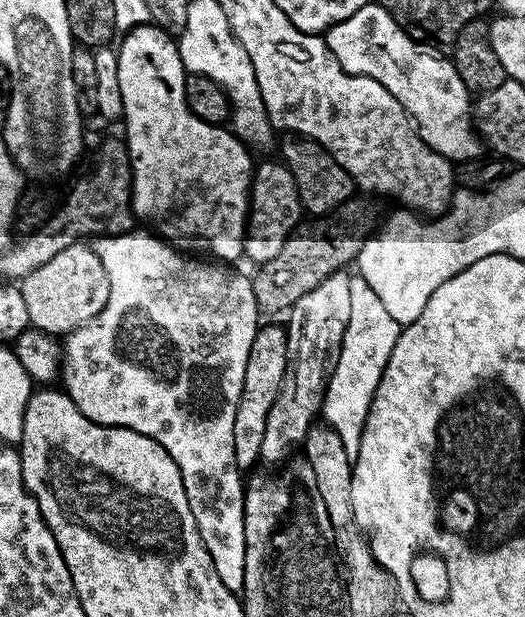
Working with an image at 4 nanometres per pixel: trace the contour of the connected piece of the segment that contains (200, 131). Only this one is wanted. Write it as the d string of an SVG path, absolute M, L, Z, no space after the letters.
M150 22L140 24L138 28L131 28L120 37L121 48L116 49L118 60L118 82L119 91L122 94L122 117L125 122L125 136L123 143L129 151L129 169L133 172L133 214L138 221L154 220L157 223L156 231L164 239L176 242L182 249L198 248L201 254L208 254L221 262L237 262L233 260L242 259L245 251L245 225L249 222L249 189L253 187L253 169L255 160L249 157L250 149L241 143L238 136L234 136L228 127L208 124L203 122L187 106L185 97L185 77L187 75L181 55L177 49L177 40L162 28Z

